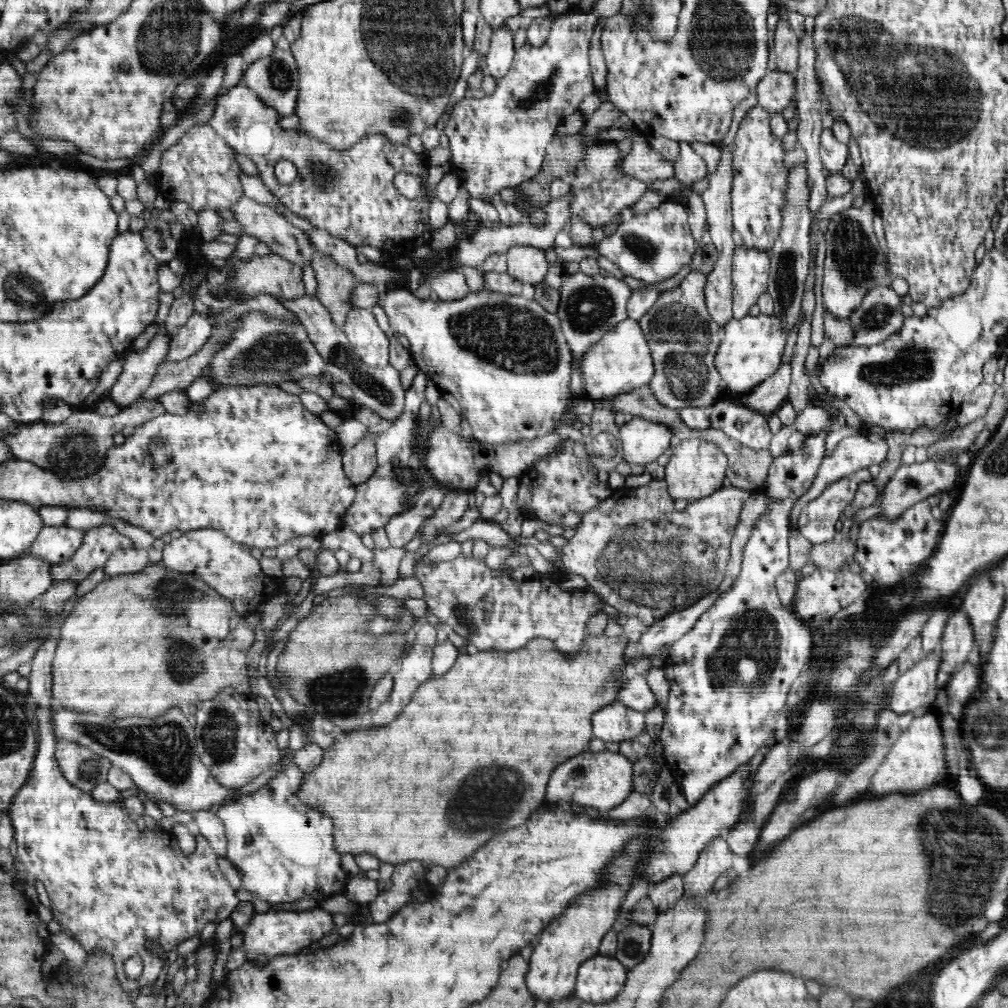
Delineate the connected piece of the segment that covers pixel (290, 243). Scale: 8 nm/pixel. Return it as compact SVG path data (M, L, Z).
M245 196L238 199L238 202L231 210L234 211L236 222L244 229L244 234L246 236L254 236L259 242L268 245L272 253L297 266L300 260L313 260L313 256L315 255L314 249L312 249L312 243L310 243L309 238L305 235L304 231L293 226L287 218L284 218L283 215L276 210L263 203L255 202Z

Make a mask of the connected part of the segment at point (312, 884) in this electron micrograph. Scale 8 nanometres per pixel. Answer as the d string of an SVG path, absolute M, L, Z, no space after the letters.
M291 762L284 772L279 776L270 779L267 784L260 788L260 790L242 795L235 803L227 803L215 810L218 817L220 817L224 823L227 836L226 857L230 859L234 867L236 867L240 874L242 874L241 888L248 890L248 892L251 892L260 900L265 900L270 905L278 904L279 902L294 902L294 900L302 900L304 896L314 896L320 900L332 897L336 893L343 894L345 885L349 881L349 876L347 876L346 872L342 869L342 863L340 862L341 854L338 853L336 847L334 847L334 825L332 825L332 819L330 819L330 816L313 809L312 807L308 807L308 805L302 803L302 801L298 799L298 795L296 795L298 788L302 786L302 780L304 780L304 773L302 772L303 770L300 770L300 768L296 766L296 763Z

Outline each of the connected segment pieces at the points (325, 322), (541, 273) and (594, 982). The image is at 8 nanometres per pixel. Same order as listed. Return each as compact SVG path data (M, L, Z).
M304 295L296 300L282 297L277 297L277 300L290 312L296 314L299 322L306 327L308 337L312 339L312 343L326 363L324 372L329 377L328 380L347 384L353 391L354 402L357 406L363 405L376 411L384 420L393 421L400 418L406 408L405 396L407 392L404 391L402 381L400 381L399 370L390 364L385 367L371 367L364 364L354 352L346 333L334 322L328 309L318 299Z
M514 246L507 255L506 272L524 284L536 285L545 280L550 264L544 249L532 246Z
M592 956L578 968L574 994L589 1003L610 1002L622 992L627 972L628 968L615 957Z

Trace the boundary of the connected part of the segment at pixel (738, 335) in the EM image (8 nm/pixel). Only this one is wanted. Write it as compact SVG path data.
M760 312L757 316L748 314L740 320L733 318L722 327L722 333L713 364L733 396L751 391L779 369L786 350L788 333L784 331L782 319L778 315Z

